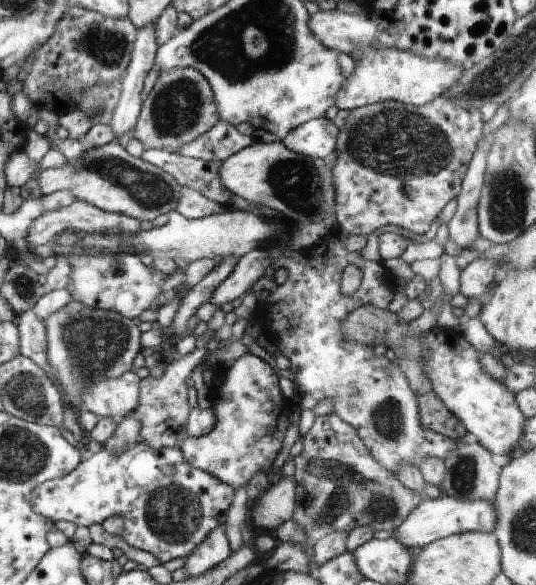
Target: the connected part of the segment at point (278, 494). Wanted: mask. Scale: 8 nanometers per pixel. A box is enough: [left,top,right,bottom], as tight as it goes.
[250,476,297,532]

